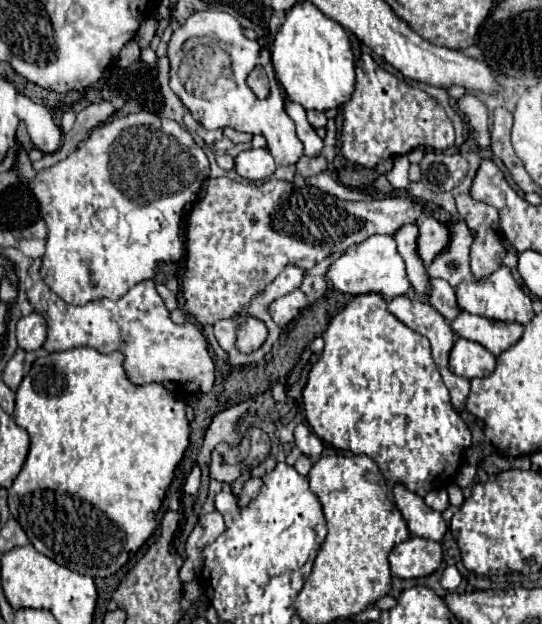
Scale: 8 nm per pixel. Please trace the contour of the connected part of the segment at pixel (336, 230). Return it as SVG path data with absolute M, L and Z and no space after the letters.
M208 178L206 180L206 188L204 192L200 194L198 202L194 204L190 216L188 216L188 226L186 226L186 274L182 278L182 296L184 296L184 306L182 310L190 316L196 318L198 324L202 326L214 326L216 322L220 320L226 320L226 318L234 318L234 316L240 316L240 324L236 328L236 348L244 354L250 354L250 352L256 352L268 338L268 328L262 320L250 316L244 312L244 308L258 296L264 292L264 288L286 268L286 266L298 266L302 268L304 272L308 272L310 268L314 268L320 260L328 258L330 254L334 252L342 252L342 250L348 250L350 246L366 240L366 236L374 236L374 234L394 234L398 228L402 228L402 224L410 224L410 222L416 222L418 216L422 214L422 206L416 204L412 198L408 196L374 196L372 200L358 200L358 202L348 202L348 200L340 200L336 196L330 196L314 186L308 186L308 184L292 184L292 182L286 182L286 180L270 180L270 182L264 182L262 186L256 186L256 184L242 184L242 182L234 182L230 178Z

